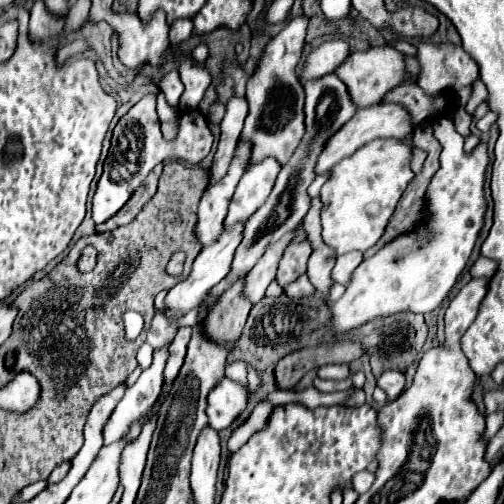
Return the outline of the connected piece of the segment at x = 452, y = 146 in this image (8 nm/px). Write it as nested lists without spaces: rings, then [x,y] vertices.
[[[438,117],[434,121],[434,137],[442,145],[442,155],[440,171],[428,185],[428,219],[418,231],[394,239],[388,247],[358,265],[346,293],[332,305],[330,331],[334,337],[346,335],[376,317],[400,311],[422,315],[434,311],[466,267],[484,225],[484,173],[488,167],[488,151],[486,145],[480,143],[472,155],[466,155],[464,137],[454,131],[452,119],[448,117]]]

